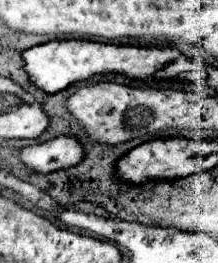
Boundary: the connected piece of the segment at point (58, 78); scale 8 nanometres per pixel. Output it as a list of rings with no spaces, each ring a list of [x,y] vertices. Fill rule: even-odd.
[[[55,40],[41,46],[33,46],[21,54],[23,58],[23,70],[29,78],[29,82],[45,92],[55,94],[65,90],[67,86],[75,82],[89,80],[99,74],[123,74],[133,80],[166,79],[183,72],[195,71],[201,65],[201,59],[189,59],[179,50],[168,44],[162,47],[150,47],[142,45],[99,44],[99,42],[87,42],[87,40]],[[161,62],[166,65],[161,68]]]

